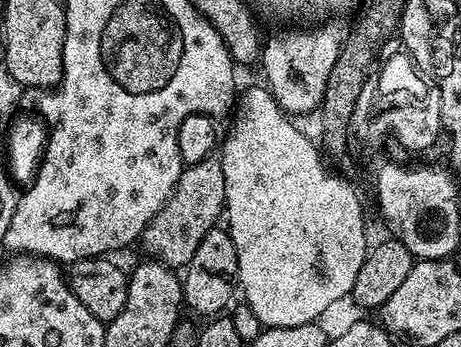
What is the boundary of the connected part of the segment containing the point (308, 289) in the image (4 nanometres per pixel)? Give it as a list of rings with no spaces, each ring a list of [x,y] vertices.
[[[267,87],[248,88],[245,92],[243,89],[231,120],[228,137],[225,140],[223,137],[219,145],[218,159],[222,178],[226,178],[226,227],[236,251],[238,288],[243,303],[258,314],[264,328],[302,326],[319,321],[327,308],[334,307],[351,293],[358,270],[370,251],[364,229],[364,204],[355,186],[343,180],[340,177],[343,175],[322,159],[317,141],[292,125],[295,123],[280,109]]]

